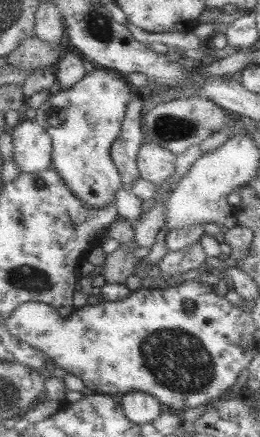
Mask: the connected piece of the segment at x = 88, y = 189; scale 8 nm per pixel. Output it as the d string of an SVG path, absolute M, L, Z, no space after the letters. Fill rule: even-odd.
M97 66L89 70L74 88L57 88L52 97L37 109L36 121L54 139L57 170L89 207L102 209L115 205L117 192L125 186L113 150L114 142L123 133L129 105L136 94L135 87L120 71Z

